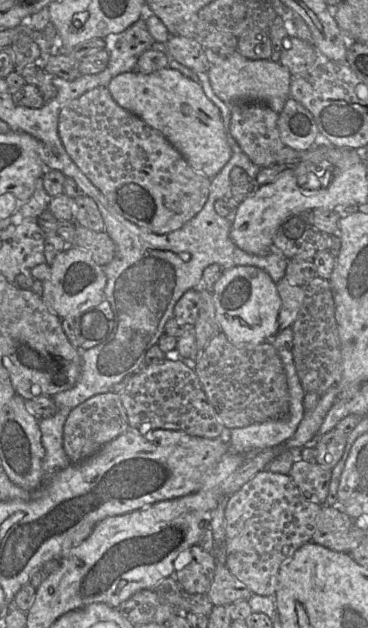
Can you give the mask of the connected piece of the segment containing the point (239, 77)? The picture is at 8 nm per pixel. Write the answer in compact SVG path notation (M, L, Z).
M234 52L219 64L210 66L208 77L218 97L228 105L240 102L260 102L280 114L290 97L292 75L281 63L269 60L250 60Z

